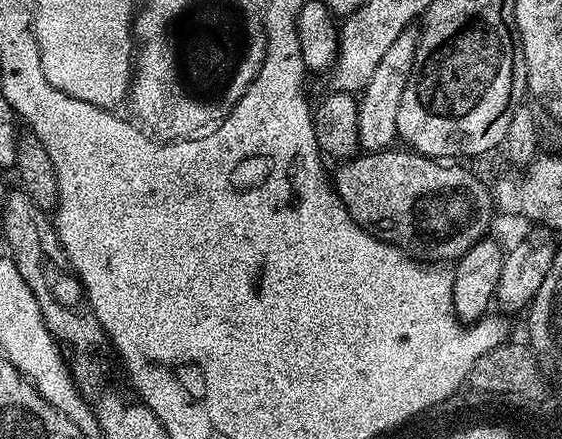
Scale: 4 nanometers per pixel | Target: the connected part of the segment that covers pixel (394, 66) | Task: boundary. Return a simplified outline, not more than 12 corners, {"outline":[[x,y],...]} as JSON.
{"outline":[[419,38],[389,46],[358,97],[360,149],[396,143]]}

